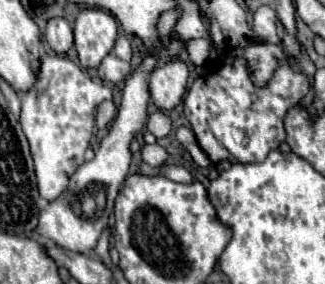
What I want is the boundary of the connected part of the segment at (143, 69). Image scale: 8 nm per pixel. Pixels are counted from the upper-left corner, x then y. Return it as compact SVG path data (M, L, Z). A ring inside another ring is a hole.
M147 56L137 68L137 72L133 72L127 78L119 114L109 134L101 140L101 146L95 152L95 158L79 166L79 170L69 178L69 186L65 188L65 192L39 212L37 232L45 238L51 238L61 248L67 248L73 252L87 252L97 246L97 240L113 210L117 188L129 172L129 162L131 162L129 144L137 136L137 132L145 126L145 120L147 120L147 104L149 104L147 74L151 74L153 68L155 68L155 56Z

